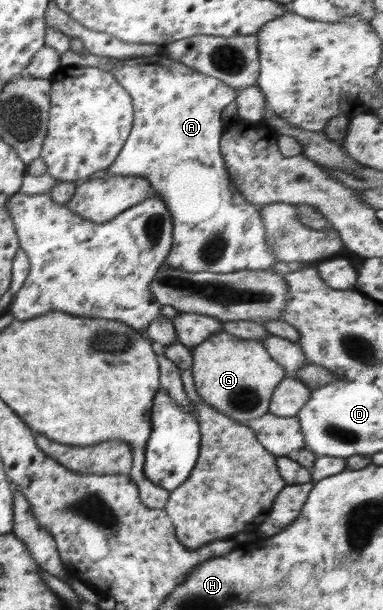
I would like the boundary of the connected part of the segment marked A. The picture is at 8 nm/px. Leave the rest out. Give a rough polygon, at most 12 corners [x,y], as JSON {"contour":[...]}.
{"contour":[[117,58],[132,129],[109,168],[173,218],[165,265],[273,271],[219,146],[235,87]]}

